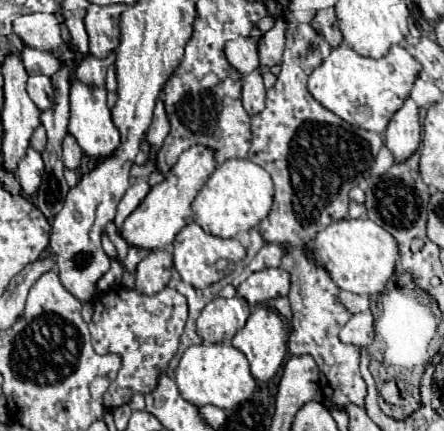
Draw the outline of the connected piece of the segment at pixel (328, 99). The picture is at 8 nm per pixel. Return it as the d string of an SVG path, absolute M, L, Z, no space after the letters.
M341 43L331 55L309 75L309 93L329 111L347 123L383 133L393 113L409 97L411 85L419 75L419 65L401 45L391 45L389 53L381 59L371 59L355 53L347 43Z

